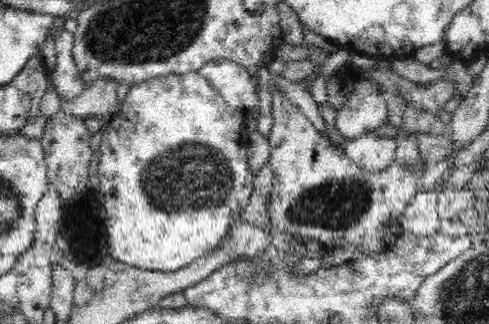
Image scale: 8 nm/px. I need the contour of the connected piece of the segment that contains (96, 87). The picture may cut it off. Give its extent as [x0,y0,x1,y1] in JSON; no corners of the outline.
[60,77,120,122]

